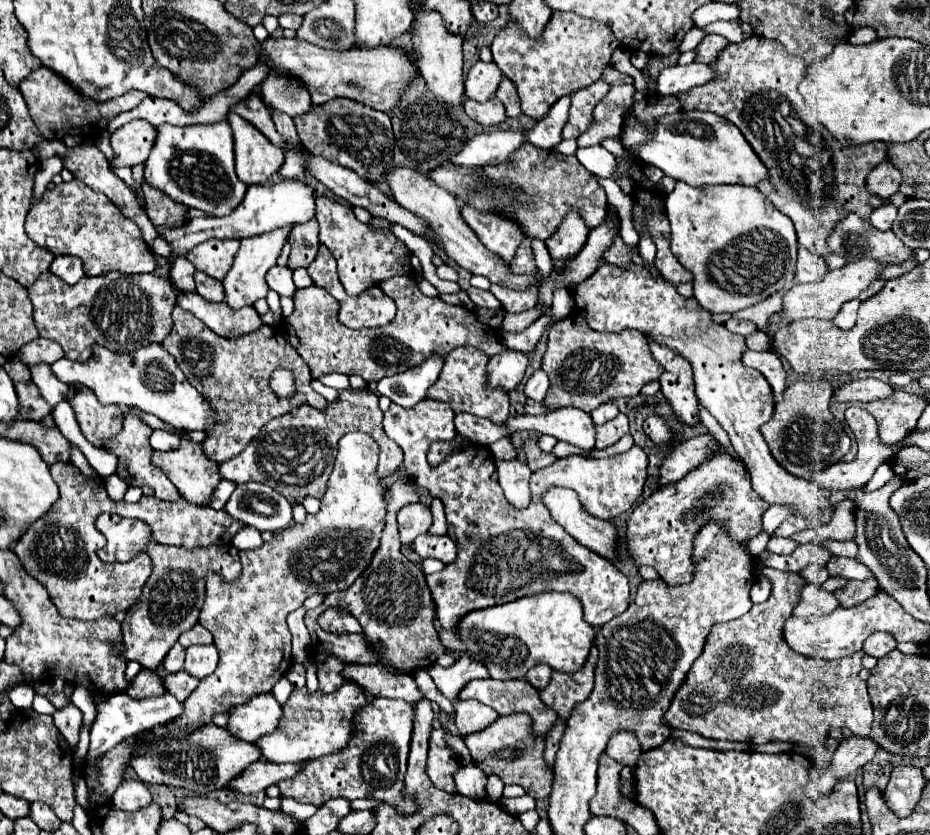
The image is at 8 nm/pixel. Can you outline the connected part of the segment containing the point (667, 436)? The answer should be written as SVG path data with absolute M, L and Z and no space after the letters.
M649 416L645 420L645 432L655 444L667 444L671 440L671 432L665 426L665 420L659 416Z

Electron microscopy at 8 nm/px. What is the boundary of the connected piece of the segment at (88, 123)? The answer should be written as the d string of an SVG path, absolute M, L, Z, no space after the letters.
M41 66L39 70L31 72L31 76L27 76L27 80L23 80L23 84L19 84L19 90L29 106L29 114L37 126L37 130L51 140L61 140L67 132L75 134L75 136L85 136L87 132L97 132L103 130L103 126L107 122L111 122L117 114L133 110L137 104L141 104L145 98L149 98L147 92L141 90L129 90L123 96L105 100L105 102L97 102L97 100L89 100L89 96L81 94L79 90L75 90L63 76L51 72L49 68Z

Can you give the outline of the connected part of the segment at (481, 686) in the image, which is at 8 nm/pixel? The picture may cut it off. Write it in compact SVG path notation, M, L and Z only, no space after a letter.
M471 680L471 684L467 684L467 688L461 692L461 700L467 698L475 698L491 706L501 716L511 712L527 712L533 716L533 728L537 736L545 736L555 722L555 712L543 704L539 690L527 680Z

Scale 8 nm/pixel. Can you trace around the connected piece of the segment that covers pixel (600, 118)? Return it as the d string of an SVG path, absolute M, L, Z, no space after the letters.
M613 84L609 94L595 108L595 124L577 138L579 146L595 146L607 136L619 136L623 114L631 108L635 84Z

